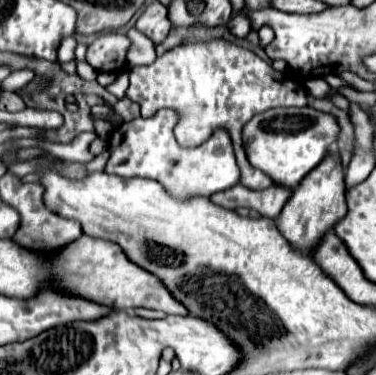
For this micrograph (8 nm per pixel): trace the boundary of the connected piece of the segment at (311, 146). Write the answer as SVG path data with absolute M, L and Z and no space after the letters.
M278 107L252 117L244 125L244 145L248 161L270 175L276 183L296 187L338 141L340 125L334 115L316 111L314 107Z

